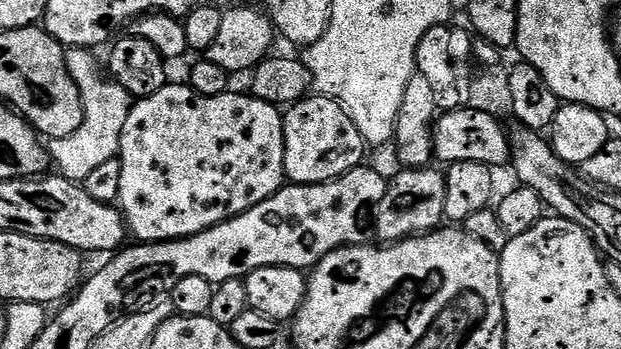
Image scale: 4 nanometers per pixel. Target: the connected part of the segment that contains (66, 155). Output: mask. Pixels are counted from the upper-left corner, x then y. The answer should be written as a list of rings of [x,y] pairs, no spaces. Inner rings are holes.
[[[85,48],[67,51],[68,74],[80,90],[84,122],[80,130],[68,139],[51,140],[48,144],[48,154],[53,163],[55,160],[57,171],[67,180],[73,180],[75,183],[84,182],[101,163],[117,157],[120,134],[123,133],[124,122],[128,122],[128,114],[132,107],[130,95],[107,79],[103,73],[103,77],[98,73],[98,64],[94,61],[94,56],[93,51]]]

